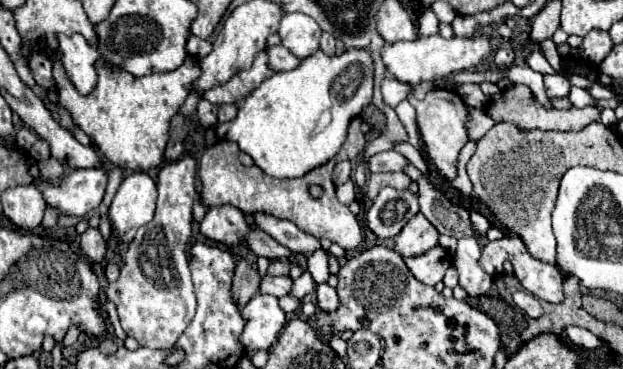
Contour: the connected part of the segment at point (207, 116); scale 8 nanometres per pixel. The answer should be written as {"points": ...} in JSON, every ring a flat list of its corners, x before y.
{"points":[[200,100,198,102,198,120,204,128,210,128,216,124,216,114,218,114,218,108,212,106,208,100]]}

